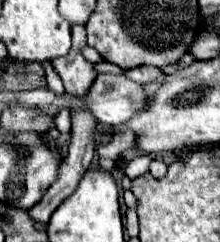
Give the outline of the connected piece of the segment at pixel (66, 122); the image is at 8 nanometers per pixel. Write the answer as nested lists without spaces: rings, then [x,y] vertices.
[[[61,110],[56,118],[55,118],[55,125],[56,128],[62,134],[70,134],[71,132],[71,118],[70,112],[67,110]]]

